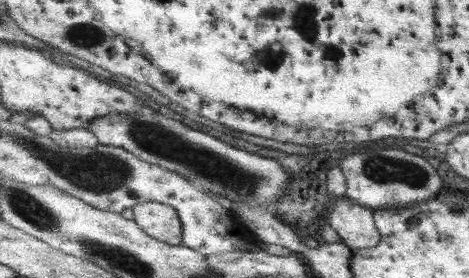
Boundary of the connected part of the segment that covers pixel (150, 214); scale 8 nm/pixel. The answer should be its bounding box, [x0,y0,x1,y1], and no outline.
[133,201,182,245]

